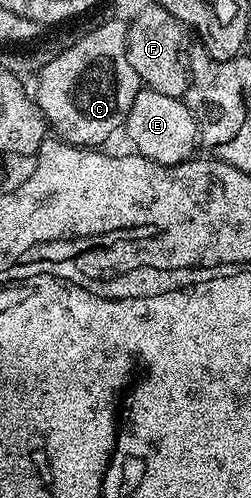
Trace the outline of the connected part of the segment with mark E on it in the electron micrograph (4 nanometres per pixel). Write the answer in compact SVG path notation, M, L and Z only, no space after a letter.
M145 87L134 98L134 106L130 106L130 114L126 121L126 133L132 139L137 153L150 158L159 164L183 164L193 159L195 148L198 148L200 126L196 115L188 109L183 99L158 94L153 88Z

